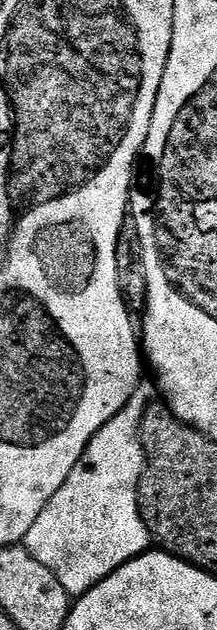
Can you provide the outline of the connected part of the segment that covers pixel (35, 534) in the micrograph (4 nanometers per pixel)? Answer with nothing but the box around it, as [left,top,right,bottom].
[27,389,152,598]

